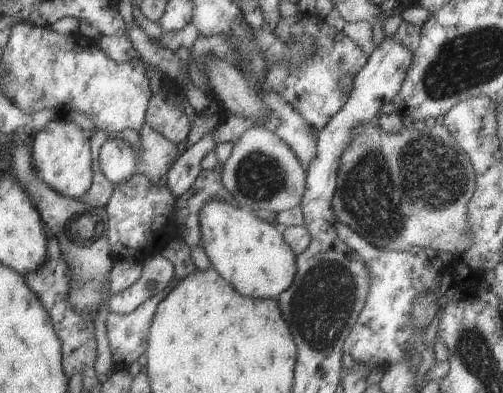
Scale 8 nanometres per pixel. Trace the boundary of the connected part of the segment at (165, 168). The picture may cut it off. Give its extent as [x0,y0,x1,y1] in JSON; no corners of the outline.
[99,123,177,186]

